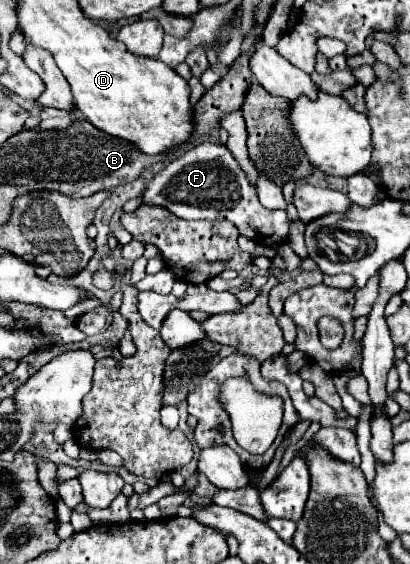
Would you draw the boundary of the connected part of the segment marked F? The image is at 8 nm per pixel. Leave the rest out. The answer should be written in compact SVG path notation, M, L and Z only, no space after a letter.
M201 143L171 161L161 173L153 177L151 183L147 183L143 191L143 203L165 207L181 219L231 221L243 237L253 239L265 247L277 247L289 241L291 219L287 211L271 211L259 203L257 191L251 185L247 173L239 167L231 151L221 143Z

